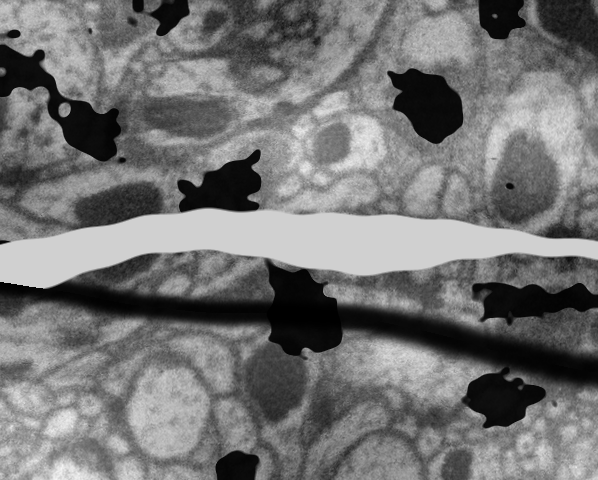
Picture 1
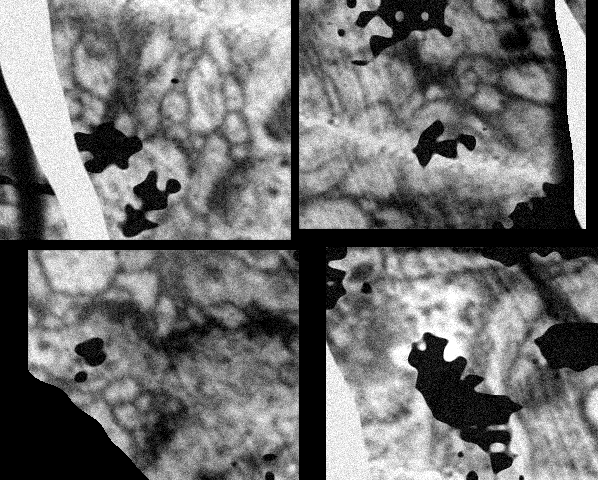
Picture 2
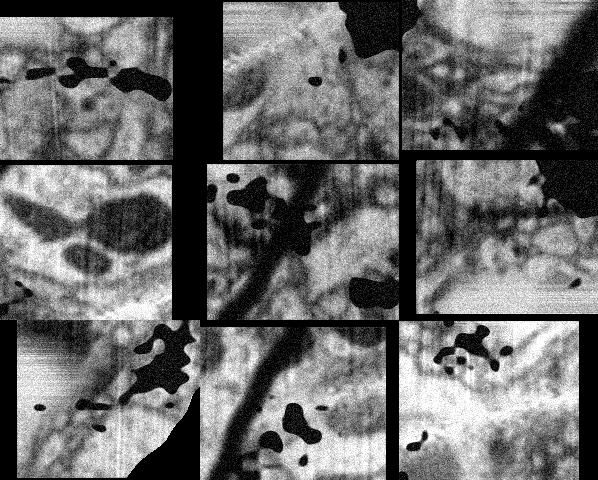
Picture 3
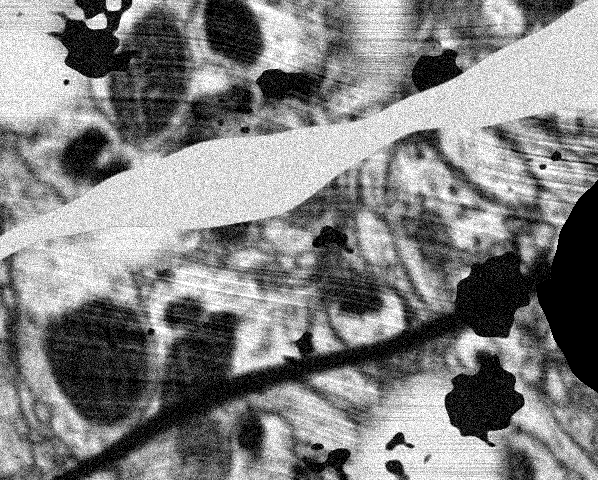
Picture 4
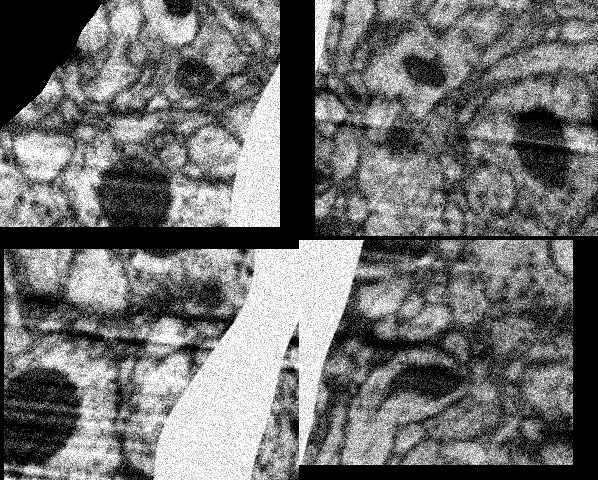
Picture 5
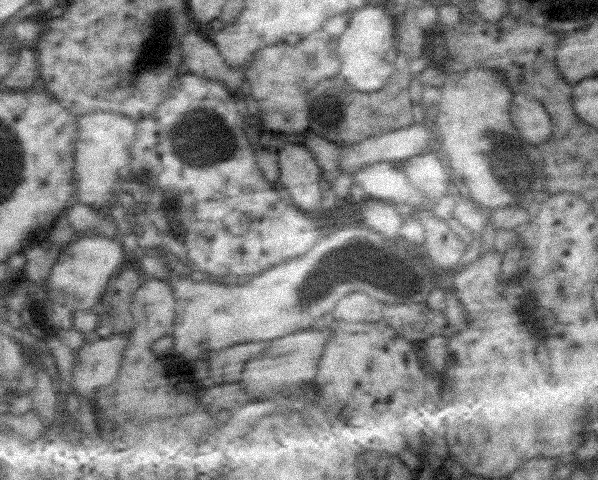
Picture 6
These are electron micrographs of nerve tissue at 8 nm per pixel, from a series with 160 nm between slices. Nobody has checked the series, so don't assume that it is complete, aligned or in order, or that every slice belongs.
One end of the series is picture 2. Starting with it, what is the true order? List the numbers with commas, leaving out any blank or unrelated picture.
2, 6, 5, 3, 4, 1

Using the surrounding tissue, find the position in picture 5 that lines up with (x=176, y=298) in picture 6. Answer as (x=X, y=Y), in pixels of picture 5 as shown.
(x=338, y=105)

